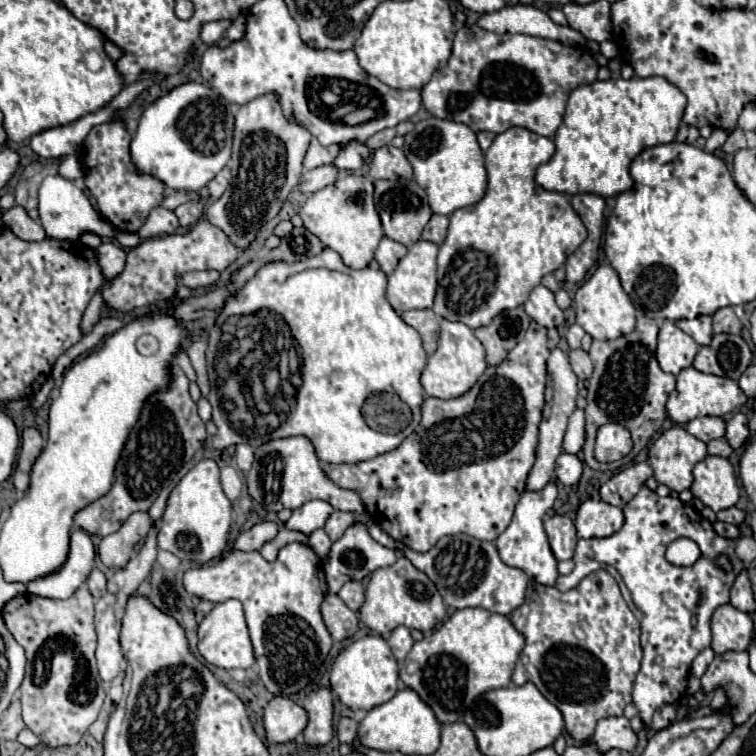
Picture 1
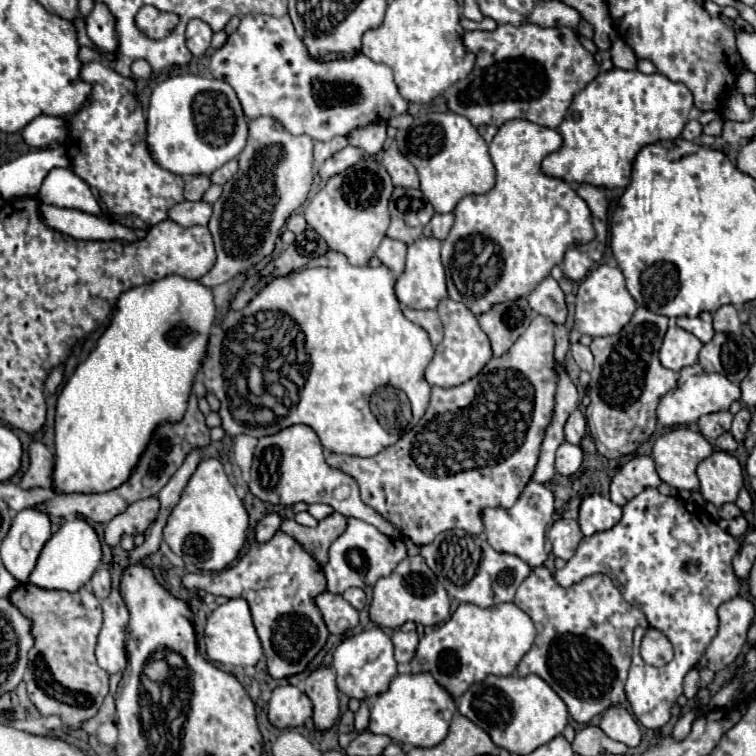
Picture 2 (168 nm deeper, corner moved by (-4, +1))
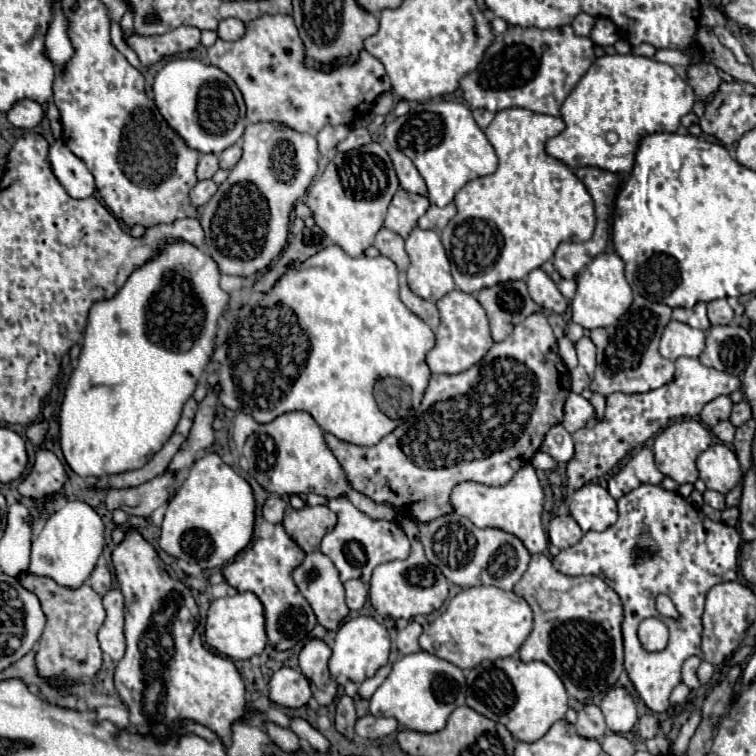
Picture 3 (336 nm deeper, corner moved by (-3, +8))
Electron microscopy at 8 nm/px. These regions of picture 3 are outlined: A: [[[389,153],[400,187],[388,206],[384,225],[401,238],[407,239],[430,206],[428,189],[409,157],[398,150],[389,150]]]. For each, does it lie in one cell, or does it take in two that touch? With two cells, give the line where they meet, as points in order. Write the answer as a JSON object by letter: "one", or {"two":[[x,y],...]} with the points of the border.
{"A":{"two":[[400,187],[414,193],[427,197]]}}

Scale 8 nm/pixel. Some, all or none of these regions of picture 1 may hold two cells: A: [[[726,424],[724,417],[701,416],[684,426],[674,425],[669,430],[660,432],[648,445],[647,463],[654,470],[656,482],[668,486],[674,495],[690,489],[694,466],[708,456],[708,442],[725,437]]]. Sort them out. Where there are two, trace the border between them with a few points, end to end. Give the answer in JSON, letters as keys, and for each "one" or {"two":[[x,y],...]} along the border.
{"A":{"two":[[684,426],[690,433],[706,443]]}}

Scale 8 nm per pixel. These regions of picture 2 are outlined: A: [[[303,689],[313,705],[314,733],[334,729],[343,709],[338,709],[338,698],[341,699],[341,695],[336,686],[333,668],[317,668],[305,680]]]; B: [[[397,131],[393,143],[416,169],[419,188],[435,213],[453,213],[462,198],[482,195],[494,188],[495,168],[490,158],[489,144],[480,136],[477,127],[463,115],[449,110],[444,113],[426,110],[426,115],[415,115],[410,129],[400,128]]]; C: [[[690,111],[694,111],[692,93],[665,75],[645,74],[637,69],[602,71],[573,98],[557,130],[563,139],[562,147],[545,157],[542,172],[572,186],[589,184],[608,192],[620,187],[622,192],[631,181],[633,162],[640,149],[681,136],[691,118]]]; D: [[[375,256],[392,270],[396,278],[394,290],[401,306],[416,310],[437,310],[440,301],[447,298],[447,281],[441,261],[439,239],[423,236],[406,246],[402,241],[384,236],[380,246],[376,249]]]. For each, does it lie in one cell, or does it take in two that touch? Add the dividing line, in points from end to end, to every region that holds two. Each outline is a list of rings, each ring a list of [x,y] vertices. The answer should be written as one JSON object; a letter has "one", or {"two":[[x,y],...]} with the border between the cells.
{"A":"one","B":"one","C":"one","D":{"two":[[407,246],[404,269],[396,278]]}}

